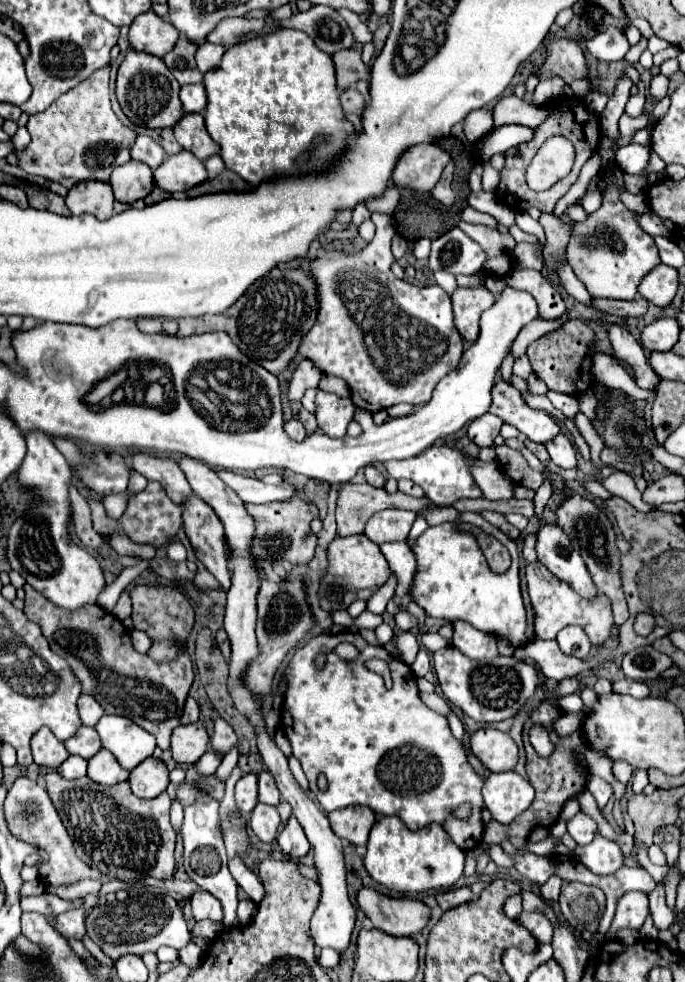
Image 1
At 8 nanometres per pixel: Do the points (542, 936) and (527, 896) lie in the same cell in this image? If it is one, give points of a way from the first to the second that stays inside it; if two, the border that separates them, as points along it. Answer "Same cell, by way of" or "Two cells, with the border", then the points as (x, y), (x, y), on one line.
Two cells, with the border (522, 911), (535, 912), (535, 910), (539, 910), (545, 916), (547, 916), (547, 918), (549, 918), (549, 921), (551, 922), (554, 929)

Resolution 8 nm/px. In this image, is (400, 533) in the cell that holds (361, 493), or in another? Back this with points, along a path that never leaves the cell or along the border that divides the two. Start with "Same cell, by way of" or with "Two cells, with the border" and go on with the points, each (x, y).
Two cells, with the border (364, 533), (365, 526), (367, 525), (369, 518), (371, 518), (371, 516), (374, 516), (377, 512), (380, 512), (381, 510), (405, 509), (418, 513)

